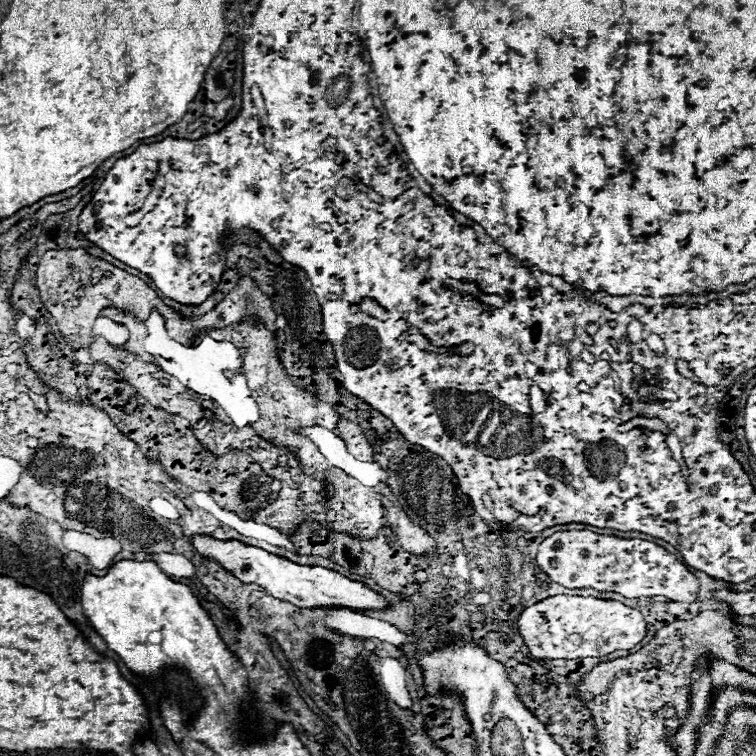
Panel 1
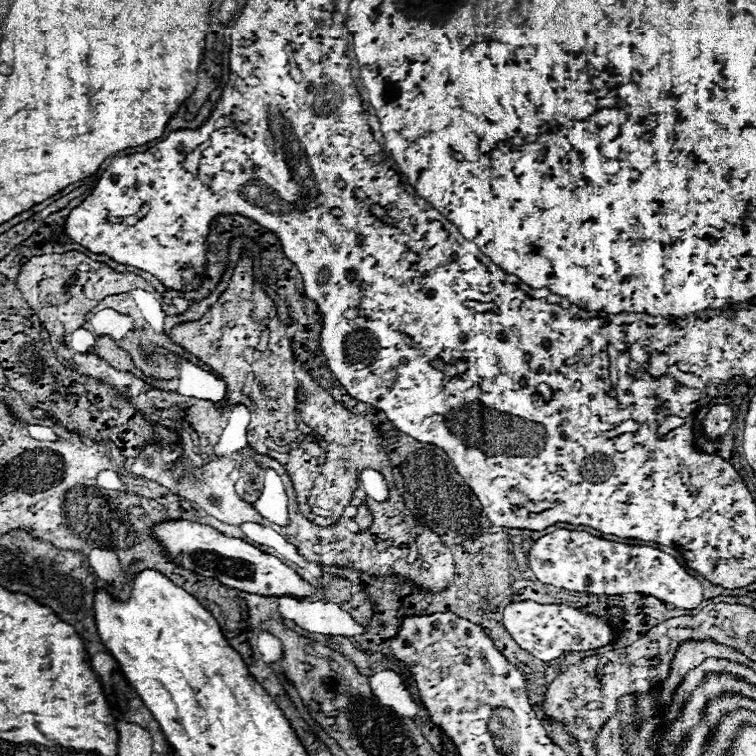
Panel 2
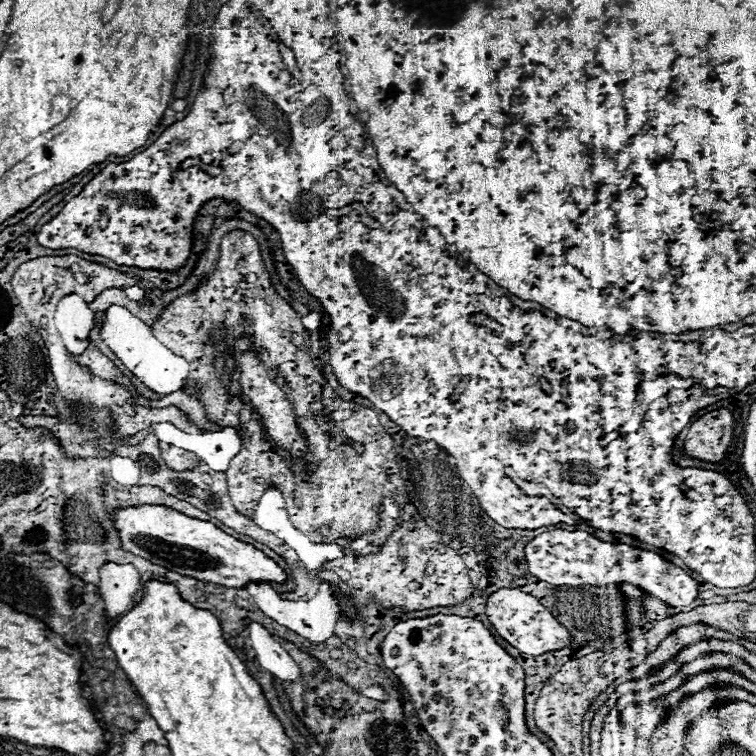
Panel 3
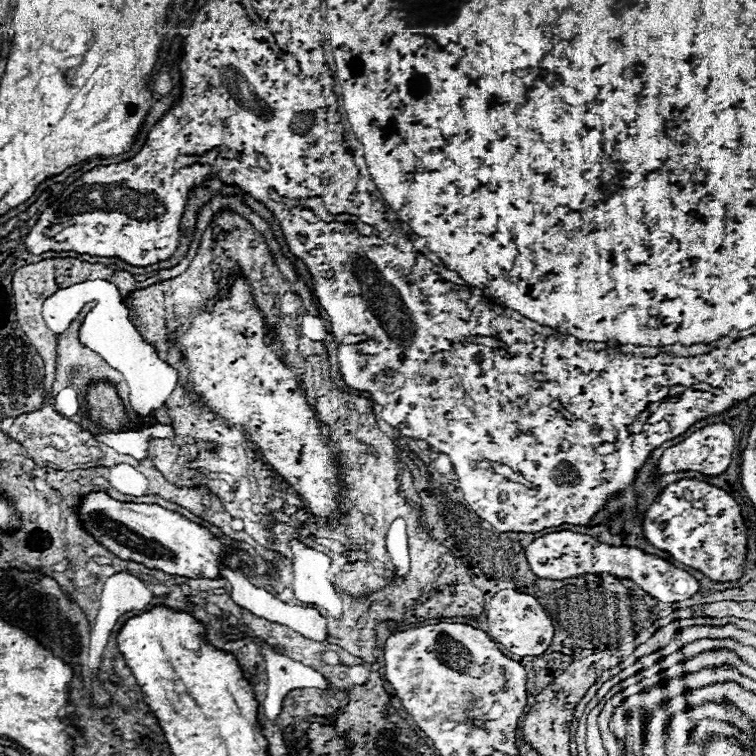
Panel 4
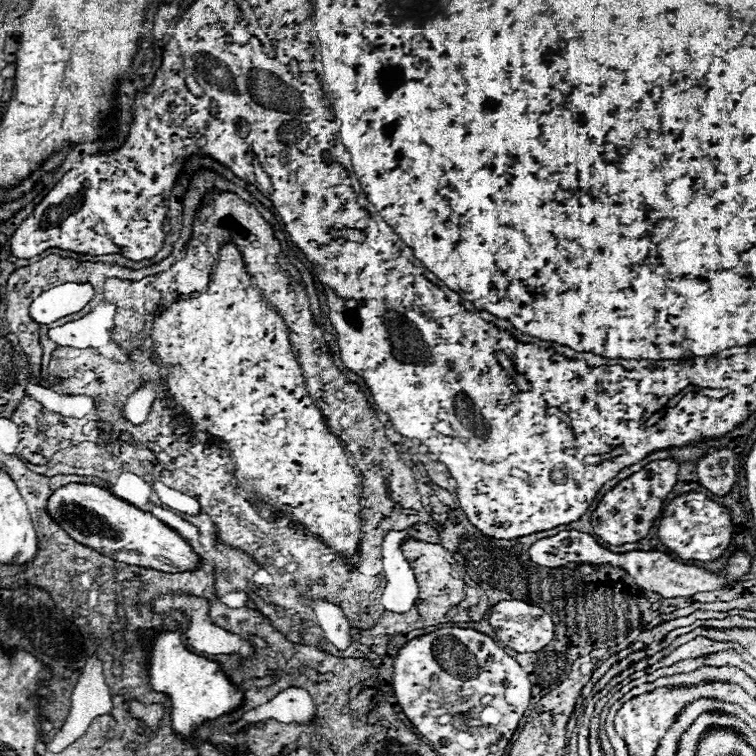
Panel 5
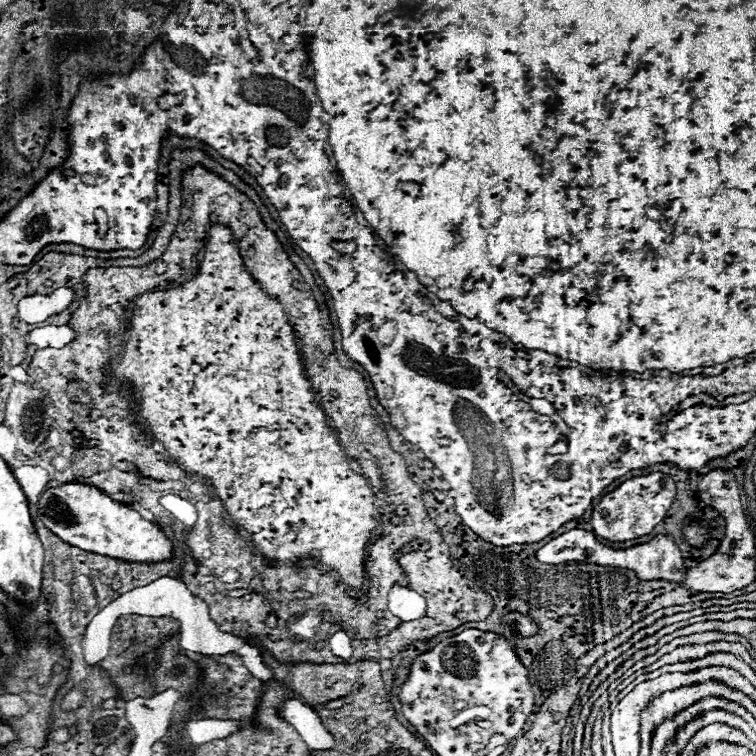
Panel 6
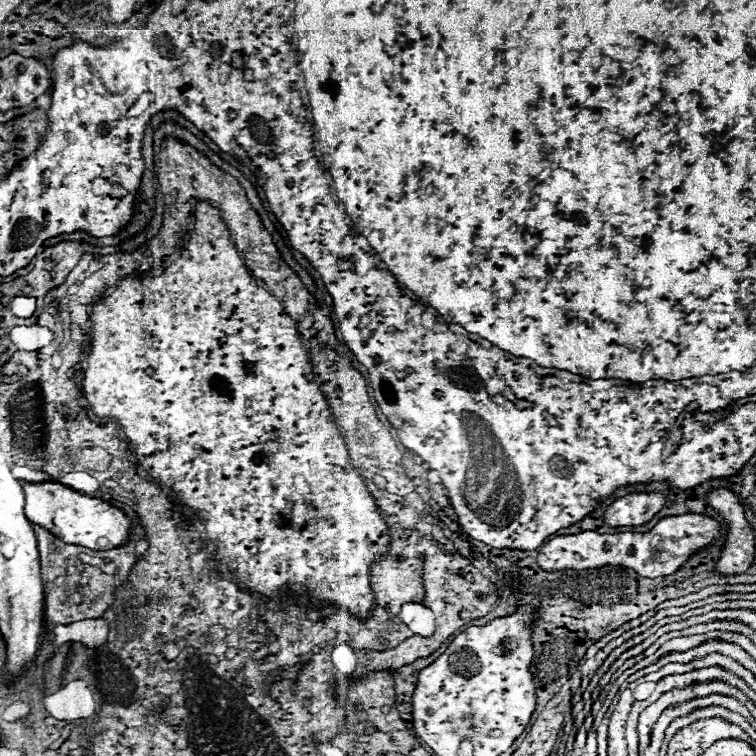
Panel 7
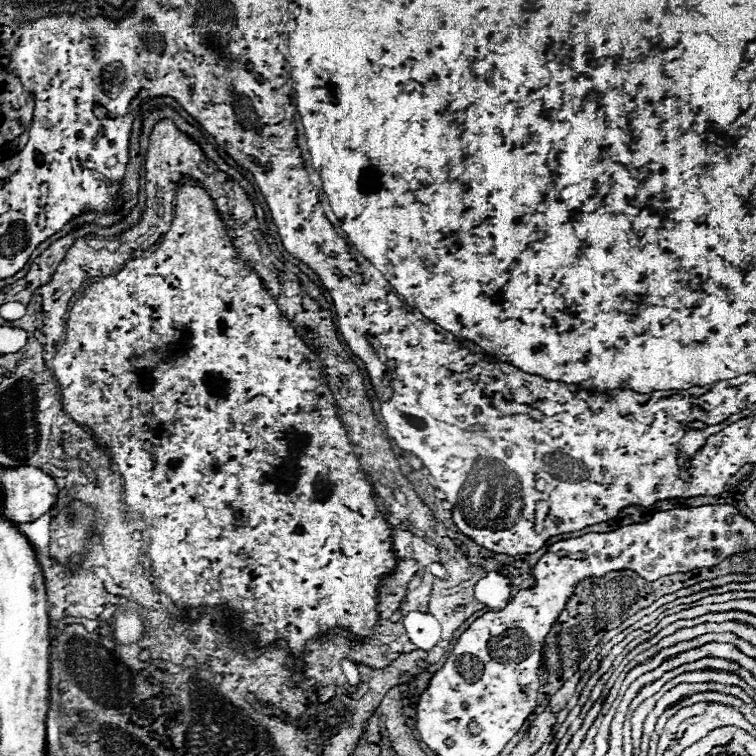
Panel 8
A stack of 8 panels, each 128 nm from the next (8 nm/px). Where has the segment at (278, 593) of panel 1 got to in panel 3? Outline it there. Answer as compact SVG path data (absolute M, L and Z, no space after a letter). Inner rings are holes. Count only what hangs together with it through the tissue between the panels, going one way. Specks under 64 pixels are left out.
M138 506L126 508L116 514L116 528L120 530L120 540L124 550L142 556L154 564L166 566L178 574L190 578L202 578L202 582L214 582L230 588L244 588L252 582L276 582L284 584L288 574L280 564L268 558L264 552L256 550L252 544L240 542L218 526L188 518L166 506Z

